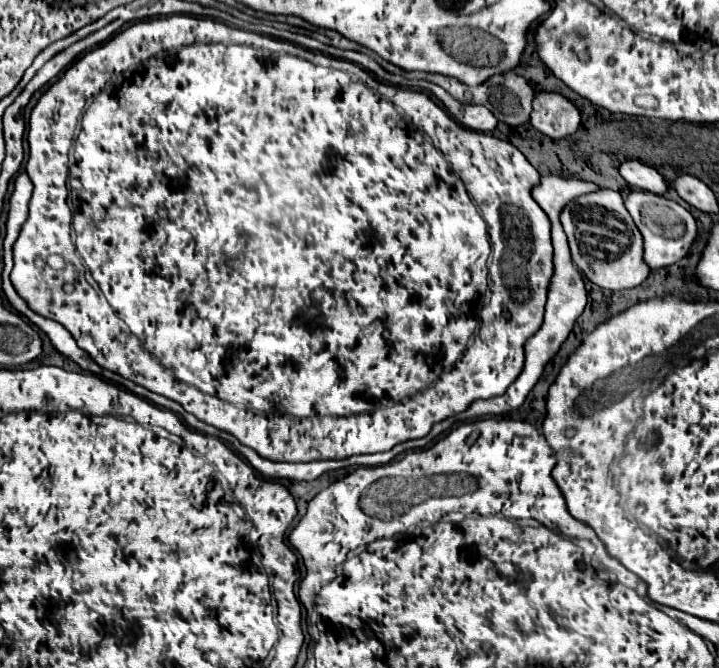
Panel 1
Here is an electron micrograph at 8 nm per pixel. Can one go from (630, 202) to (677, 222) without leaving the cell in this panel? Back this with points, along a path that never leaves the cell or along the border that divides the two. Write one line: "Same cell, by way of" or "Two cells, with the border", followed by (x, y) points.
Same cell, by way of (652, 207)

